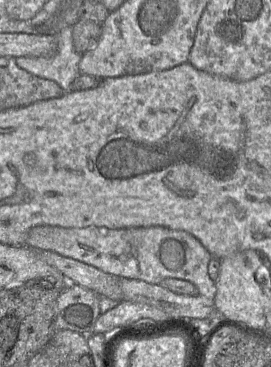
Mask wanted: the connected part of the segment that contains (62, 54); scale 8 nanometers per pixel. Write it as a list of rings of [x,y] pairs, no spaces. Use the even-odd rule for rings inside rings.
[[[73,26],[63,28],[58,34],[58,50],[50,57],[18,57],[17,65],[34,76],[55,81],[64,90],[70,86],[80,73],[79,63],[82,55],[73,43]]]

